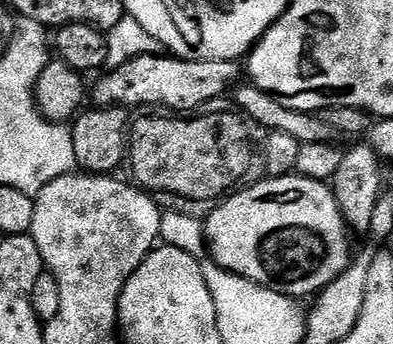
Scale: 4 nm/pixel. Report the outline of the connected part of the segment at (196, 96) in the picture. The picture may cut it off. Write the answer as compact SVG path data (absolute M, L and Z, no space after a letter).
M161 53L140 54L128 60L123 66L107 69L101 75L103 78L92 86L93 105L98 108L146 106L142 108L165 108L170 112L194 112L210 104L205 104L205 102L220 97L225 92L226 85L228 85L228 90L231 85L230 70L232 66L229 62L186 62L183 58L163 56Z

